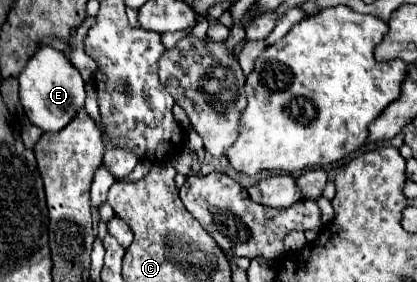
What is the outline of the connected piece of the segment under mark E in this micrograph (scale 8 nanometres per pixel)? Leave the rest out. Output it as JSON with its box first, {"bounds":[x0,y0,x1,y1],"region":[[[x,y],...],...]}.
{"bounds":[18,47,84,131],"region":[[[40,47],[38,53],[28,61],[18,77],[20,81],[20,103],[32,125],[42,131],[64,129],[74,115],[84,107],[84,81],[78,69],[66,59],[66,55],[54,47]]]}

